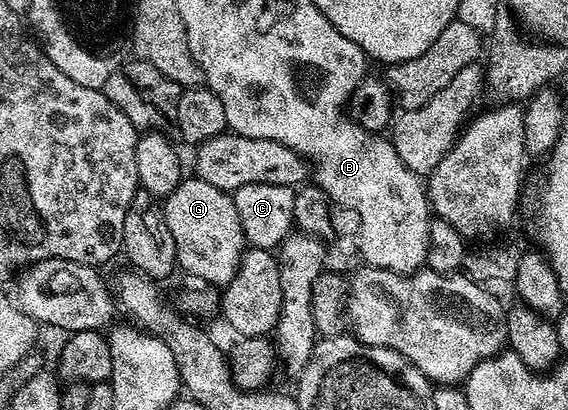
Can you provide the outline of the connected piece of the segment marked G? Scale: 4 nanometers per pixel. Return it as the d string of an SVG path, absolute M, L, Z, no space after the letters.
M190 175L164 198L163 208L171 239L175 239L180 272L190 273L210 287L229 285L247 248L243 223L239 223L239 211L235 211L232 196L224 189L211 187L203 178Z

